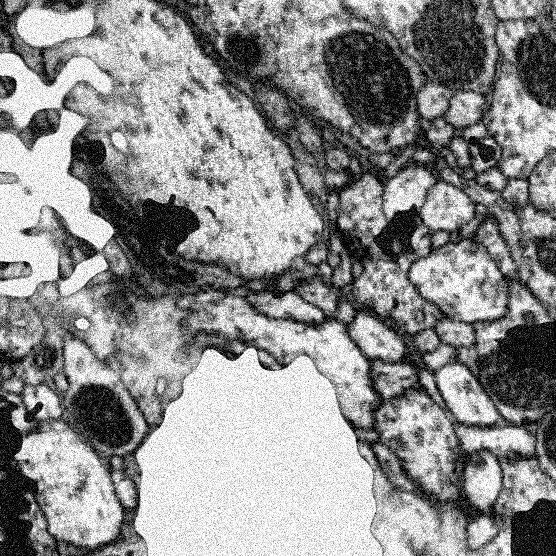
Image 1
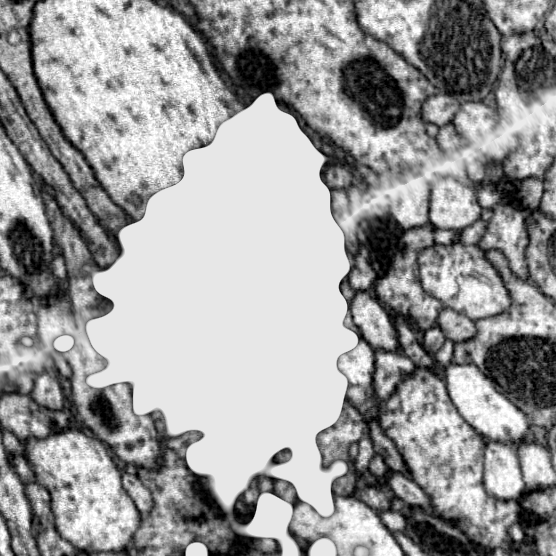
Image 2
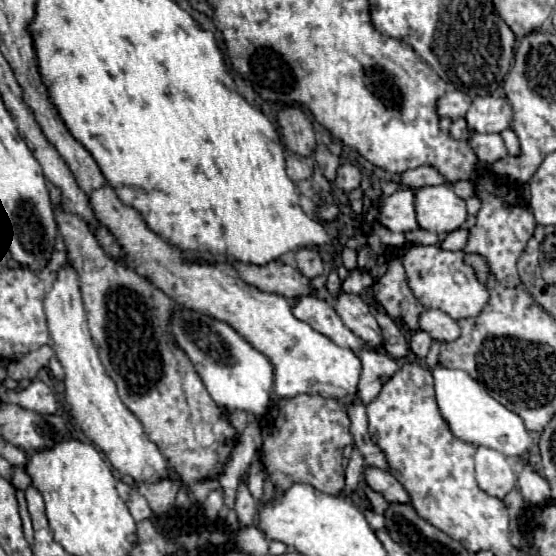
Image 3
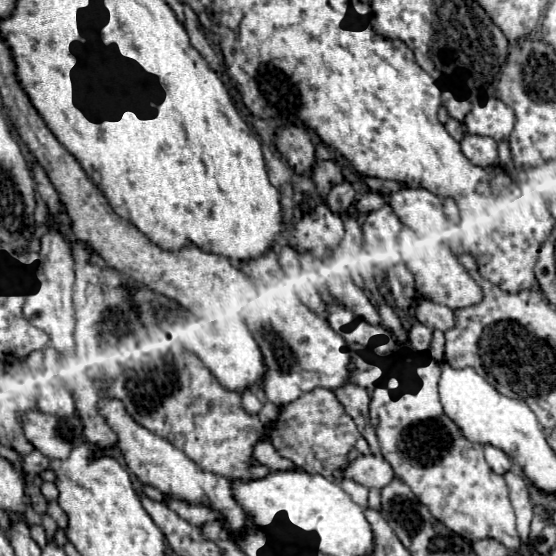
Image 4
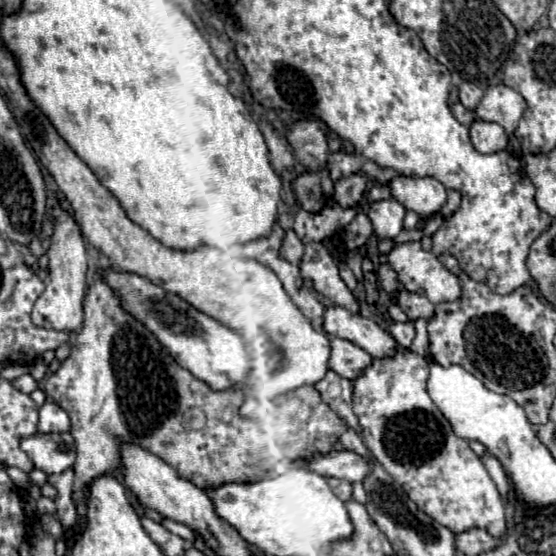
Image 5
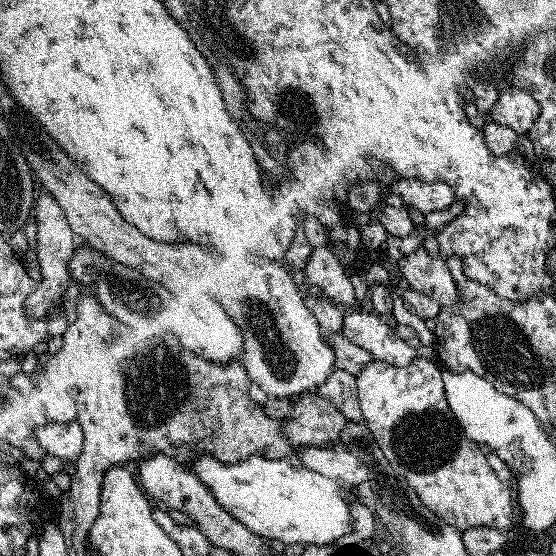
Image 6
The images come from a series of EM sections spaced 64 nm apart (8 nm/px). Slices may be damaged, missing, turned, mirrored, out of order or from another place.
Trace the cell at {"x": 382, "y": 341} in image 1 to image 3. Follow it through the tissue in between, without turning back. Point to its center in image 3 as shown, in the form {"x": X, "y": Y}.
{"x": 355, "y": 313}

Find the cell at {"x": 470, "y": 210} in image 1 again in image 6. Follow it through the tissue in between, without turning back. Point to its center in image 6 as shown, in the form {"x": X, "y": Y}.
{"x": 429, "y": 197}

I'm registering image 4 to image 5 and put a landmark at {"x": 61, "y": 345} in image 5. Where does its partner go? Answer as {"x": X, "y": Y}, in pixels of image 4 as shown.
{"x": 49, "y": 341}

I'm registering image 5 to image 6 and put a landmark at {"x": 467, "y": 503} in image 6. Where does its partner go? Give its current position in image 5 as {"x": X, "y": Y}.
{"x": 456, "y": 500}

